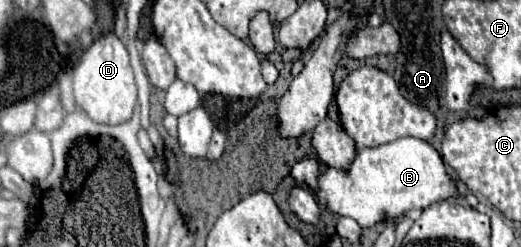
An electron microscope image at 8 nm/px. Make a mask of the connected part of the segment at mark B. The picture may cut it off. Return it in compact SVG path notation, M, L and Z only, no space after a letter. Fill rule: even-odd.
M398 138L376 148L362 148L346 170L322 164L312 156L302 156L292 166L290 176L312 190L318 204L330 214L354 218L360 228L372 228L384 220L398 218L412 208L426 208L456 192L440 154L426 140L418 138Z

